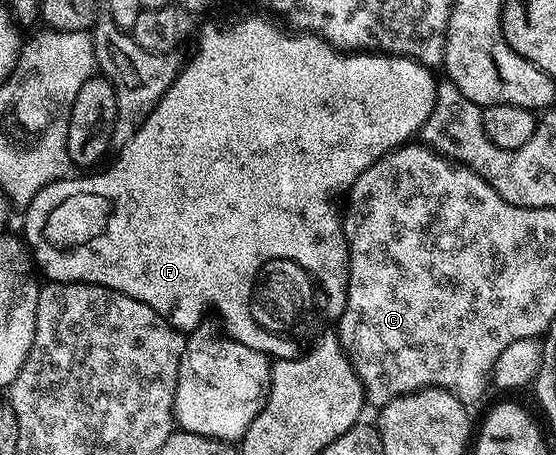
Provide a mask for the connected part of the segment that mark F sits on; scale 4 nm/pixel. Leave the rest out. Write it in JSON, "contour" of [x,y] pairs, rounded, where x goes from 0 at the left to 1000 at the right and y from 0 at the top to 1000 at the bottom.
{"contour":[[[462,37],[415,55],[410,64],[369,66],[358,81],[358,119],[324,152],[308,196],[297,200],[264,266],[254,270],[246,290],[212,330],[214,347],[194,371],[180,369],[171,376],[180,380],[165,389],[128,385],[67,420],[63,440],[54,442],[45,462],[45,536],[50,549],[59,552],[61,580],[74,587],[76,607],[85,607],[86,620],[153,618],[248,653],[254,666],[291,688],[295,701],[324,727],[349,725],[358,710],[351,705],[362,703],[365,688],[381,679],[401,703],[399,730],[406,738],[426,754],[462,763],[473,747],[462,714],[451,714],[451,697],[444,697],[444,624],[459,602],[459,582],[466,582],[473,565],[505,560],[532,565],[556,591],[567,591],[595,653],[595,681],[615,688],[624,673],[624,527],[617,514],[612,433],[626,422],[628,409],[653,382],[653,374],[678,358],[683,341],[703,334],[727,316],[728,305],[745,303],[739,299],[755,290],[757,270],[779,240],[784,180],[768,178],[770,145],[743,138],[732,125],[613,121],[608,108],[597,108],[590,90],[514,70],[495,66],[484,48]]]}

